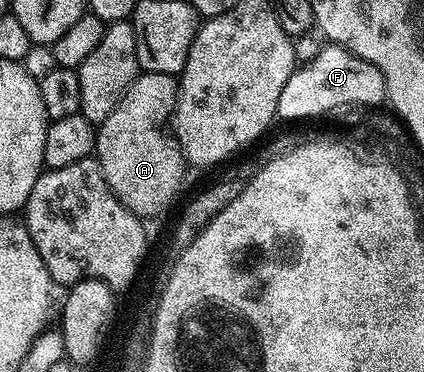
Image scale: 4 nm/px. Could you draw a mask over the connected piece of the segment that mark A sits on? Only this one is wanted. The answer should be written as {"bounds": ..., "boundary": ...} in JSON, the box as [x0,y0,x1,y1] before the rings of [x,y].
{"bounds":[94,72,186,216],"boundary":[[[141,72],[124,91],[118,106],[98,126],[94,159],[108,188],[133,214],[156,216],[176,196],[184,180],[186,161],[169,127],[176,111],[178,80],[170,74]]]}

